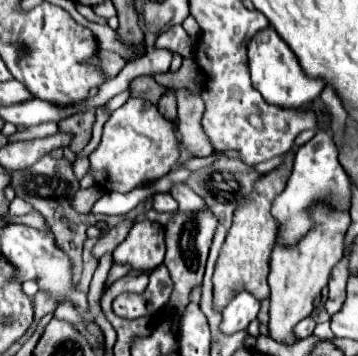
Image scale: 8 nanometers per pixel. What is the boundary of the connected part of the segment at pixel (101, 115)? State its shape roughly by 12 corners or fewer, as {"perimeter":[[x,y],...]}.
{"perimeter":[[106,106],[96,110],[92,140],[77,157],[90,155],[98,146],[102,126],[110,118]]}

